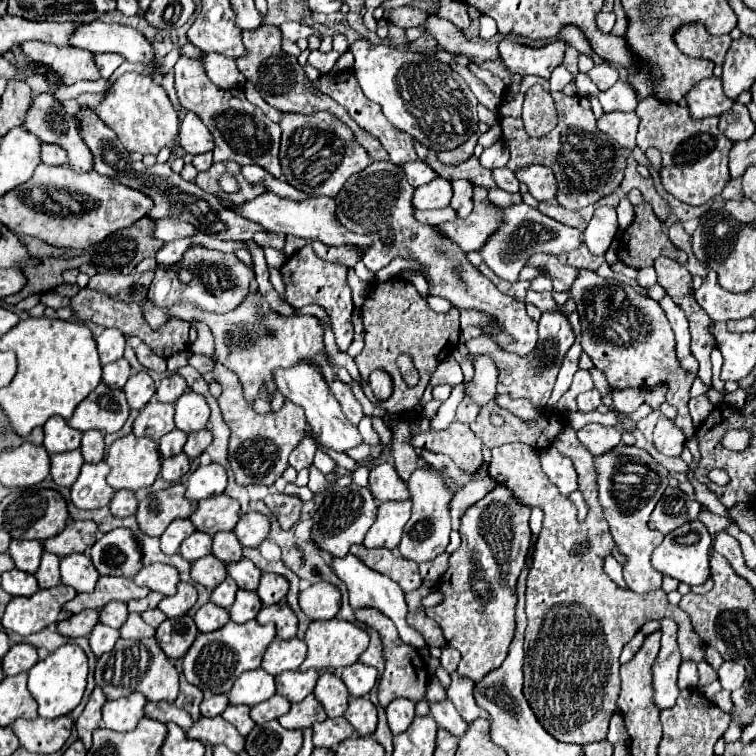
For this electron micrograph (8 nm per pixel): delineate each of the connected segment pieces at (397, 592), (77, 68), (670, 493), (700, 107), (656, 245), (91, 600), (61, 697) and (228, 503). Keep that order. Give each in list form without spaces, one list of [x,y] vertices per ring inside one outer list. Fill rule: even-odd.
[[[347,554],[343,558],[333,558],[333,564],[331,564],[333,572],[345,582],[347,590],[349,590],[349,604],[351,608],[361,608],[361,606],[371,606],[371,608],[377,608],[381,610],[385,616],[389,616],[397,630],[399,630],[399,636],[403,642],[415,646],[423,658],[427,660],[429,658],[429,650],[427,650],[427,644],[423,640],[423,636],[419,636],[417,630],[413,630],[407,622],[405,622],[405,614],[407,614],[407,604],[405,604],[405,596],[403,596],[403,590],[399,588],[399,584],[395,584],[393,580],[389,580],[387,576],[383,576],[381,572],[371,572],[371,568],[367,568],[355,554]]]
[[[29,40],[21,46],[25,54],[43,66],[49,66],[53,72],[61,76],[65,84],[75,84],[79,80],[99,80],[99,70],[95,68],[95,54],[87,50],[59,48],[51,44],[43,44],[37,40]]]
[[[667,488],[651,514],[649,526],[667,534],[683,526],[685,522],[695,520],[699,510],[701,510],[701,504],[697,500],[693,500],[679,488]]]
[[[705,78],[687,94],[689,112],[693,118],[707,118],[707,116],[721,116],[727,108],[735,104],[735,100],[727,98],[723,92],[721,78]]]
[[[649,202],[635,206],[635,220],[623,232],[617,256],[621,262],[637,270],[653,266],[655,258],[659,256],[667,256],[679,264],[687,262],[687,254],[675,248],[667,234],[661,230],[661,222],[653,214]]]
[[[101,576],[95,590],[91,594],[77,594],[73,600],[69,600],[63,608],[77,614],[85,608],[95,608],[101,610],[105,604],[111,600],[121,600],[129,602],[131,598],[145,598],[149,594],[147,588],[141,588],[133,582],[133,578],[123,578],[123,576]]]
[[[63,644],[45,660],[39,660],[29,670],[29,692],[39,704],[39,716],[55,718],[69,714],[83,698],[87,686],[87,656],[77,644]]]
[[[219,494],[201,500],[199,508],[191,516],[191,522],[195,524],[197,530],[213,536],[219,530],[227,532],[233,530],[235,524],[239,522],[239,514],[241,514],[239,502],[227,494]]]

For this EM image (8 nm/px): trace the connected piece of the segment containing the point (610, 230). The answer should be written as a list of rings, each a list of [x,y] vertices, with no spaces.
[[[599,206],[583,232],[583,242],[593,254],[605,254],[617,234],[617,214],[611,206]]]

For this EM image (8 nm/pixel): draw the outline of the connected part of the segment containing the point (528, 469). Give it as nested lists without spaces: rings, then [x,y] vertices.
[[[511,442],[503,446],[491,448],[491,462],[489,474],[495,482],[507,486],[519,500],[539,506],[545,512],[543,530],[537,538],[531,568],[527,576],[527,630],[525,630],[525,698],[533,708],[535,716],[543,724],[543,728],[561,742],[593,742],[605,740],[609,720],[617,708],[619,696],[619,654],[621,648],[637,634],[637,630],[647,620],[657,620],[663,616],[671,616],[679,626],[679,650],[683,660],[693,660],[699,664],[699,684],[711,684],[717,680],[717,670],[709,666],[705,660],[705,644],[699,640],[697,632],[691,628],[691,618],[679,606],[667,602],[665,592],[659,588],[655,592],[637,594],[629,588],[619,588],[603,570],[603,558],[611,554],[615,546],[609,526],[603,518],[603,510],[595,500],[595,514],[591,512],[591,520],[583,524],[577,522],[575,506],[563,496],[545,476],[539,464],[539,454],[535,448],[523,442]]]

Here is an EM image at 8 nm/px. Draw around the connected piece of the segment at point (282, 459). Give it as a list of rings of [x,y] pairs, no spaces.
[[[215,362],[215,370],[209,374],[221,382],[223,392],[219,396],[219,408],[223,412],[223,420],[231,428],[231,442],[229,442],[229,464],[235,472],[239,484],[273,484],[287,468],[287,458],[291,450],[299,444],[306,431],[307,420],[303,408],[295,406],[293,402],[285,402],[285,406],[273,414],[255,414],[251,404],[243,398],[241,384],[235,372],[225,368],[223,364]]]

